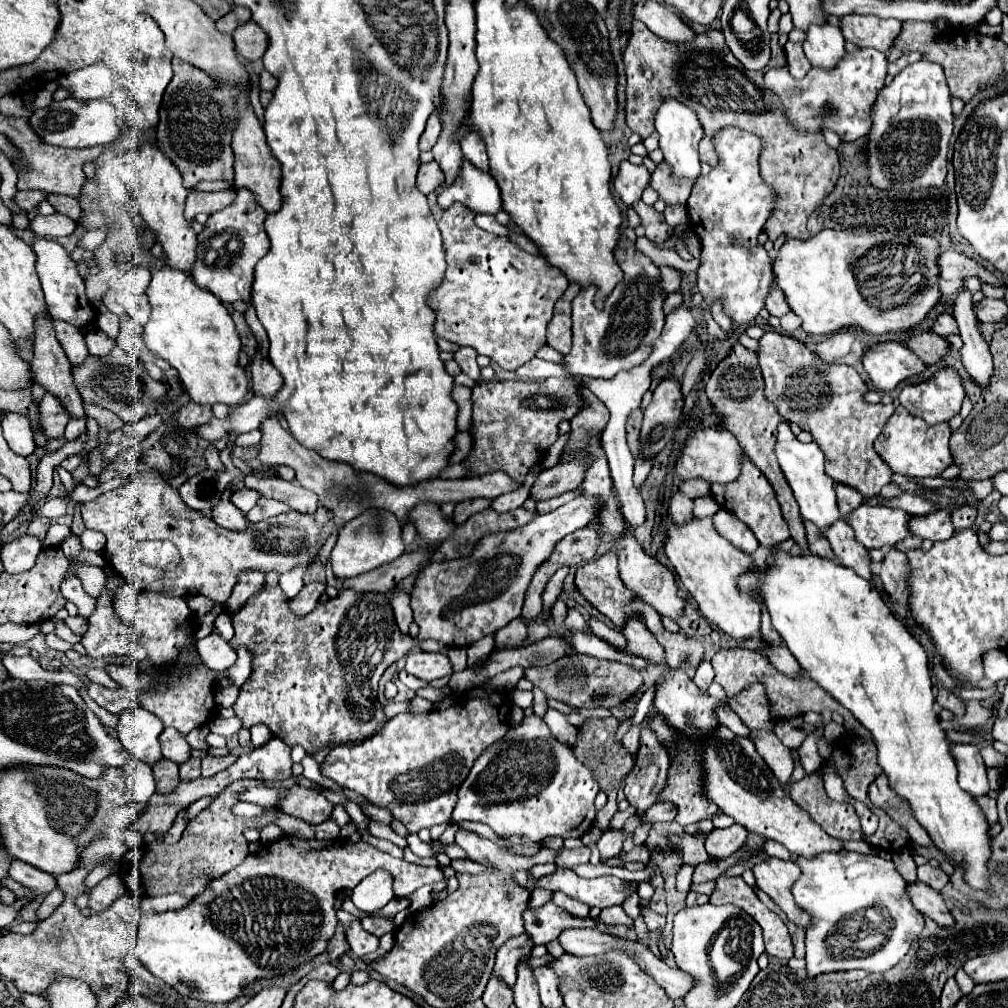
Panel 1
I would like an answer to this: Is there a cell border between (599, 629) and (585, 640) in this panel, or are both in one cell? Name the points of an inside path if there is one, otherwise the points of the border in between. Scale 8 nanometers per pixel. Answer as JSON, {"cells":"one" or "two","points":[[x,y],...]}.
{"cells":"two","points":[[588,627],[596,637],[606,641],[606,643],[615,647],[618,651],[627,651]]}

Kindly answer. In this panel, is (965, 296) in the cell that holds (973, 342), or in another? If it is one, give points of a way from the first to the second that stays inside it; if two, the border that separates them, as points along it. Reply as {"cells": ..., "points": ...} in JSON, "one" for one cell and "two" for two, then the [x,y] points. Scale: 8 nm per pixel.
{"cells":"one","points":[[969,319]]}

